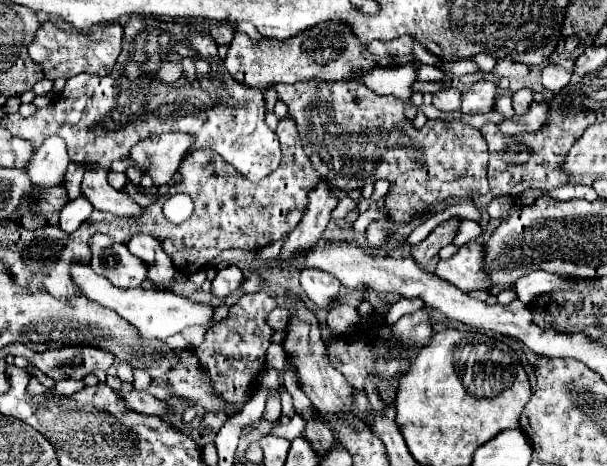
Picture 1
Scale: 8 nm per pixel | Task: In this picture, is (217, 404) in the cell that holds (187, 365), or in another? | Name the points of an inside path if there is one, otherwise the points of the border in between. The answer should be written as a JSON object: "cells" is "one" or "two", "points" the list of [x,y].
{"cells":"one","points":[[193,371],[215,403]]}

